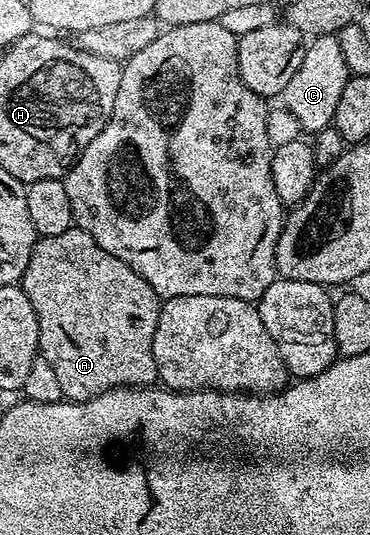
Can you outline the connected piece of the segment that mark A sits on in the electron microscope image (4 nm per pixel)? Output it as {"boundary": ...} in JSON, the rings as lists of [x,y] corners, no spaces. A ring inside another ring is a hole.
{"boundary":[[[73,226],[62,234],[39,237],[24,271],[22,287],[38,318],[39,355],[50,362],[50,367],[54,369],[65,401],[83,402],[115,388],[152,386],[157,383],[152,347],[161,297],[133,268],[126,266],[122,258],[114,258],[114,254],[102,250],[102,246],[98,246],[90,234]]]}

